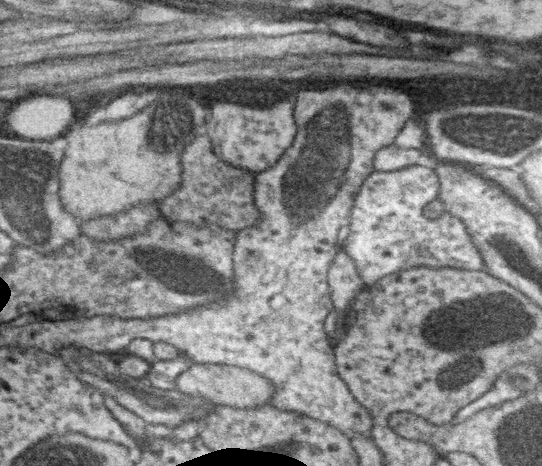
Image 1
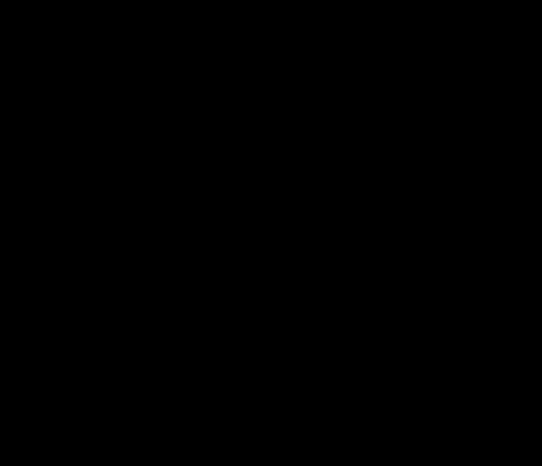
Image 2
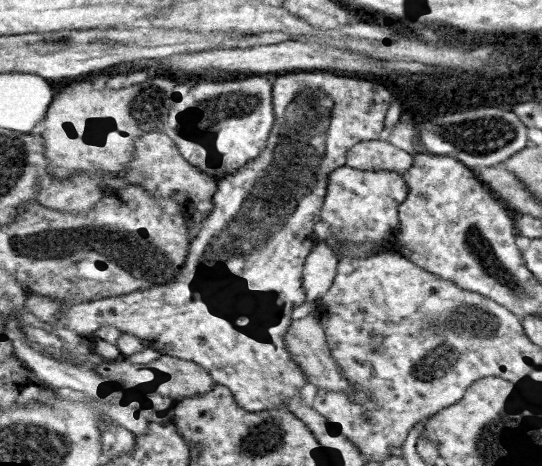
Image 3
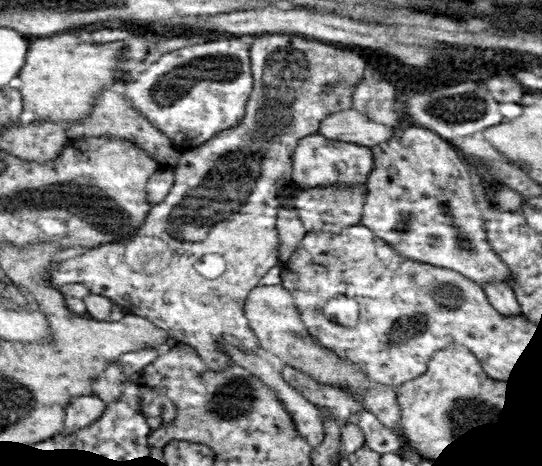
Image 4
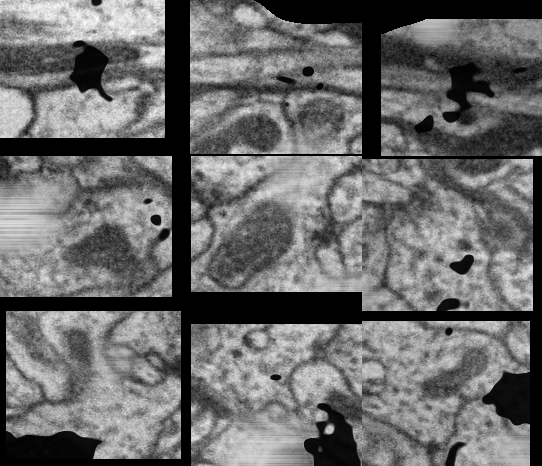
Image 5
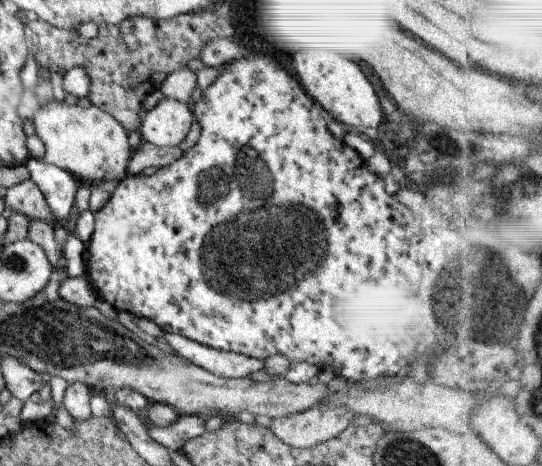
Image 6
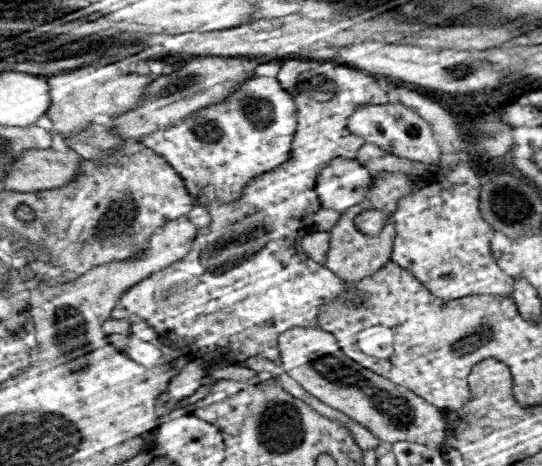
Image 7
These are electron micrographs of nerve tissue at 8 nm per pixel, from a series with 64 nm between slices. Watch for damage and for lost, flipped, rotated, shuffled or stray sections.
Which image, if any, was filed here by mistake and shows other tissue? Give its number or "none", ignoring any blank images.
6

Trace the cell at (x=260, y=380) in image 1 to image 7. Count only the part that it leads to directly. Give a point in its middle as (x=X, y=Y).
(x=83, y=407)

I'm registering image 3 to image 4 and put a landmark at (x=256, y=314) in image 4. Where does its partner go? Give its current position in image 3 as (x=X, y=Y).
(x=291, y=348)

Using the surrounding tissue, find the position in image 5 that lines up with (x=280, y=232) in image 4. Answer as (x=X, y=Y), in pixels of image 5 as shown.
(x=323, y=273)

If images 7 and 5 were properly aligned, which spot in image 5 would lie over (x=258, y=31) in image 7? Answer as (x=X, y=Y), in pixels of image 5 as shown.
(x=264, y=57)

